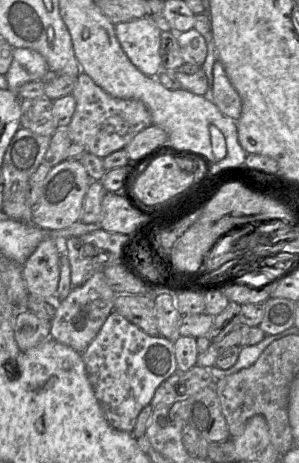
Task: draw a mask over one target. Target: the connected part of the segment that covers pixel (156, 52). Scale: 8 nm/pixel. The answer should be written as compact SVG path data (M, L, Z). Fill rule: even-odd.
M150 17L115 24L115 34L126 56L146 76L153 76L162 65L161 30Z

